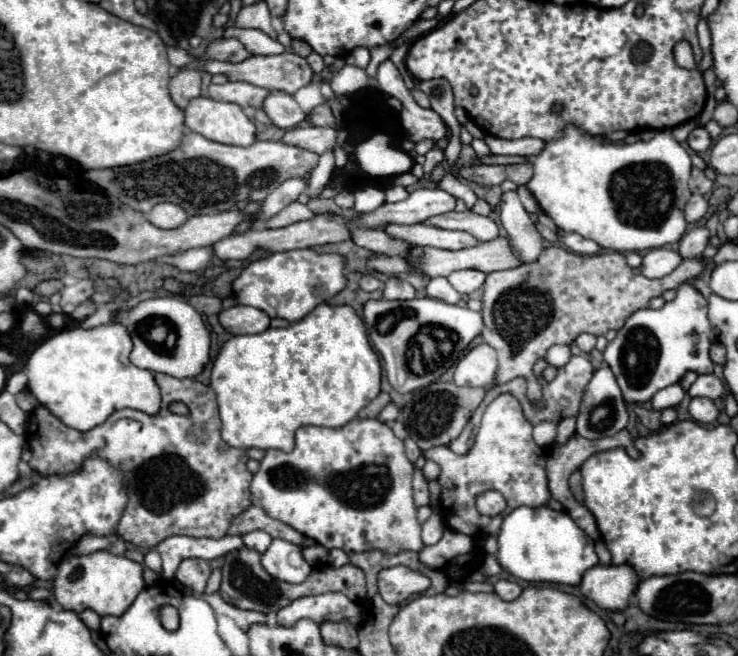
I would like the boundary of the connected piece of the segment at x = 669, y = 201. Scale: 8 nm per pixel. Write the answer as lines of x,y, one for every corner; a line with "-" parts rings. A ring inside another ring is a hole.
568,126
564,130
564,138
546,142
542,154
528,158
528,162
534,166
534,176
526,186
554,224
566,232
578,232
606,250
652,250
678,242
686,232
684,204
690,198
688,180
692,162
690,154
672,138
670,130
658,130
650,142
612,144
584,134
576,126

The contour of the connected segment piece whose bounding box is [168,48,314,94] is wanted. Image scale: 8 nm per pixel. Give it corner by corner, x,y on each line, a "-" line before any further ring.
168,48
168,60
172,66
182,68
182,66
194,66
200,68
204,72
210,74
226,74
230,80
244,80
256,86
262,86
266,90
282,90
288,94
294,94
296,90
300,90
302,86
310,84
314,78
312,68
308,66
306,58
294,54
294,52
284,52
278,56
252,56
240,64
232,64
232,62
218,62
218,60
204,60
204,58
192,58
188,52
184,52
182,48

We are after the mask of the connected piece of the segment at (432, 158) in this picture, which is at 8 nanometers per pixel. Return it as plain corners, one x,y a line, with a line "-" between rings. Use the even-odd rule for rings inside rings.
432,148
432,150
426,154
424,172
426,172
426,174
430,174
430,172
432,172
432,168
434,168
436,164
440,164
442,160
444,160
444,152
442,152
442,148

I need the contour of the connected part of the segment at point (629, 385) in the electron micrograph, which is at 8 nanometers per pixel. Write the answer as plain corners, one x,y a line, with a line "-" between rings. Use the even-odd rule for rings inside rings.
690,282
676,290
676,298
662,308
634,312
604,350
604,362
612,368
626,402
648,402
654,392
676,384
688,370
712,374
714,362
708,356
714,330
708,322
706,298

